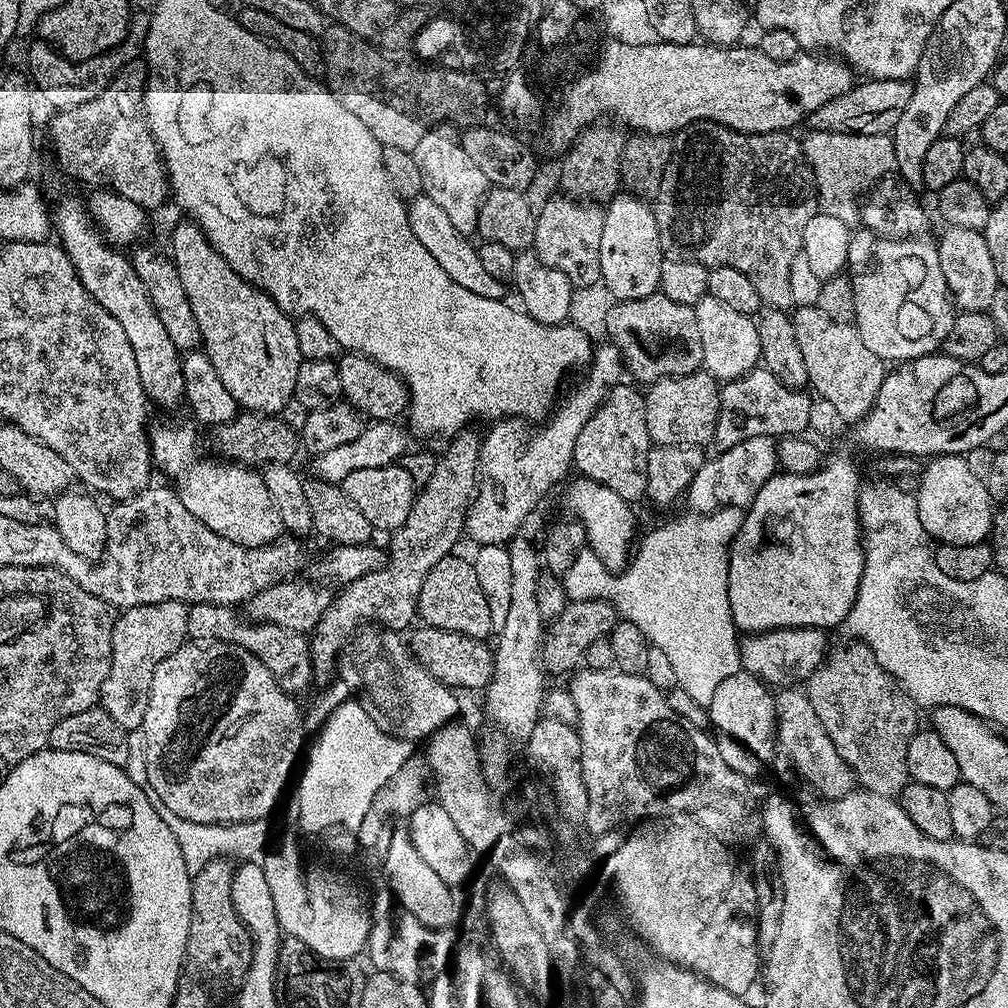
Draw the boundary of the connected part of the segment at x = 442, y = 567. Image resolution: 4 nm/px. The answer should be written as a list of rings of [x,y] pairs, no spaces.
[[[449,554],[442,558],[442,562],[438,562],[430,574],[426,574],[426,582],[422,582],[422,594],[418,598],[419,619],[429,628],[450,630],[475,640],[487,641],[493,631],[486,594],[482,594],[482,586],[478,586],[478,574],[474,574],[471,559],[463,560],[456,555]]]

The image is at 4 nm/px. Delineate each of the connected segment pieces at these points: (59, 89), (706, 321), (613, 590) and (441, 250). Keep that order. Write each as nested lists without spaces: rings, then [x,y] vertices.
[[[137,11],[132,18],[132,25],[128,27],[126,38],[117,48],[109,52],[103,52],[101,56],[95,56],[89,60],[67,60],[59,50],[46,40],[33,39],[34,42],[28,48],[27,75],[31,83],[37,89],[44,91],[44,96],[53,104],[53,109],[63,110],[82,106],[82,102],[90,102],[90,98],[98,98],[102,90],[106,90],[113,83],[112,80],[135,56],[139,57],[144,51],[144,39],[148,36],[148,21],[150,19],[147,11]]]
[[[710,295],[701,298],[694,307],[698,318],[698,338],[702,342],[702,364],[717,381],[736,380],[761,363],[758,330],[756,329],[756,320],[753,317],[738,314],[738,310],[730,310],[730,306],[725,306],[723,302],[718,302],[718,298]]]
[[[739,507],[714,508],[699,514],[687,514],[677,520],[668,520],[652,528],[644,537],[639,537],[630,559],[612,576],[612,572],[600,561],[599,551],[585,550],[574,558],[574,564],[562,574],[564,594],[568,600],[609,600],[623,619],[634,622],[638,630],[648,639],[649,645],[662,650],[674,665],[674,674],[679,691],[684,691],[694,703],[707,706],[714,698],[721,682],[738,668],[735,663],[723,664],[716,660],[716,648],[712,644],[692,645],[692,600],[704,609],[700,616],[712,624],[728,611],[728,549],[738,534],[742,512]]]
[[[423,194],[407,201],[408,221],[410,230],[414,230],[414,238],[417,245],[423,248],[424,255],[429,256],[433,264],[440,267],[440,271],[448,275],[458,288],[470,290],[472,296],[481,296],[490,302],[500,302],[505,299],[505,281],[491,277],[482,267],[482,258],[476,253],[477,245],[467,236],[463,236],[458,230],[454,230],[450,217],[442,206]]]

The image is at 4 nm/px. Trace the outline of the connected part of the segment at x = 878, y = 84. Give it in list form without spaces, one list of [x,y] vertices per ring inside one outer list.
[[[869,80],[857,83],[846,94],[830,98],[830,102],[818,106],[810,117],[813,133],[831,134],[838,138],[842,134],[874,134],[883,136],[896,127],[906,106],[910,106],[912,84],[908,80]]]

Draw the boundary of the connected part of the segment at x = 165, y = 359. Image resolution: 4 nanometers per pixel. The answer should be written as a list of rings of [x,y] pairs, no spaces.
[[[68,196],[57,208],[54,208],[52,216],[52,226],[58,243],[63,248],[64,253],[70,258],[82,286],[86,286],[88,293],[95,298],[98,306],[106,310],[122,326],[122,331],[126,334],[126,342],[130,342],[130,350],[134,350],[134,363],[138,365],[138,378],[142,378],[142,390],[153,405],[161,404],[164,408],[172,408],[176,403],[184,400],[184,383],[182,382],[182,353],[174,346],[174,341],[170,339],[170,334],[166,334],[166,326],[162,326],[162,321],[158,319],[158,314],[154,314],[154,306],[150,306],[150,298],[146,298],[146,290],[134,270],[131,259],[119,247],[113,247],[107,240],[98,235],[97,229],[90,223],[86,215],[86,208],[74,197]]]

